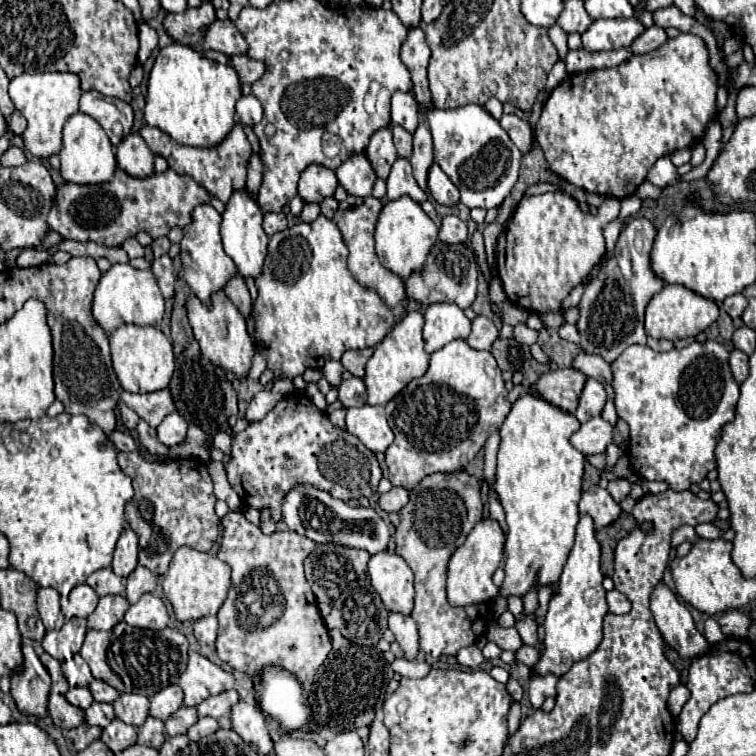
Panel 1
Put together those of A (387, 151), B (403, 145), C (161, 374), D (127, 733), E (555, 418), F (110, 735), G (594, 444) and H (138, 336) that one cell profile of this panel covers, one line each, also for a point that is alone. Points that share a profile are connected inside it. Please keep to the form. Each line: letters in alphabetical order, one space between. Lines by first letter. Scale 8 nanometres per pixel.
A
B
C H
D F
E
G

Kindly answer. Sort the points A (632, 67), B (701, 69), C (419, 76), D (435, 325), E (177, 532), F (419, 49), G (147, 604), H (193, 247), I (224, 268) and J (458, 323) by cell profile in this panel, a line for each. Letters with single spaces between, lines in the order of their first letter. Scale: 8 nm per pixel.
A B
C F
D J
E
G
H I

